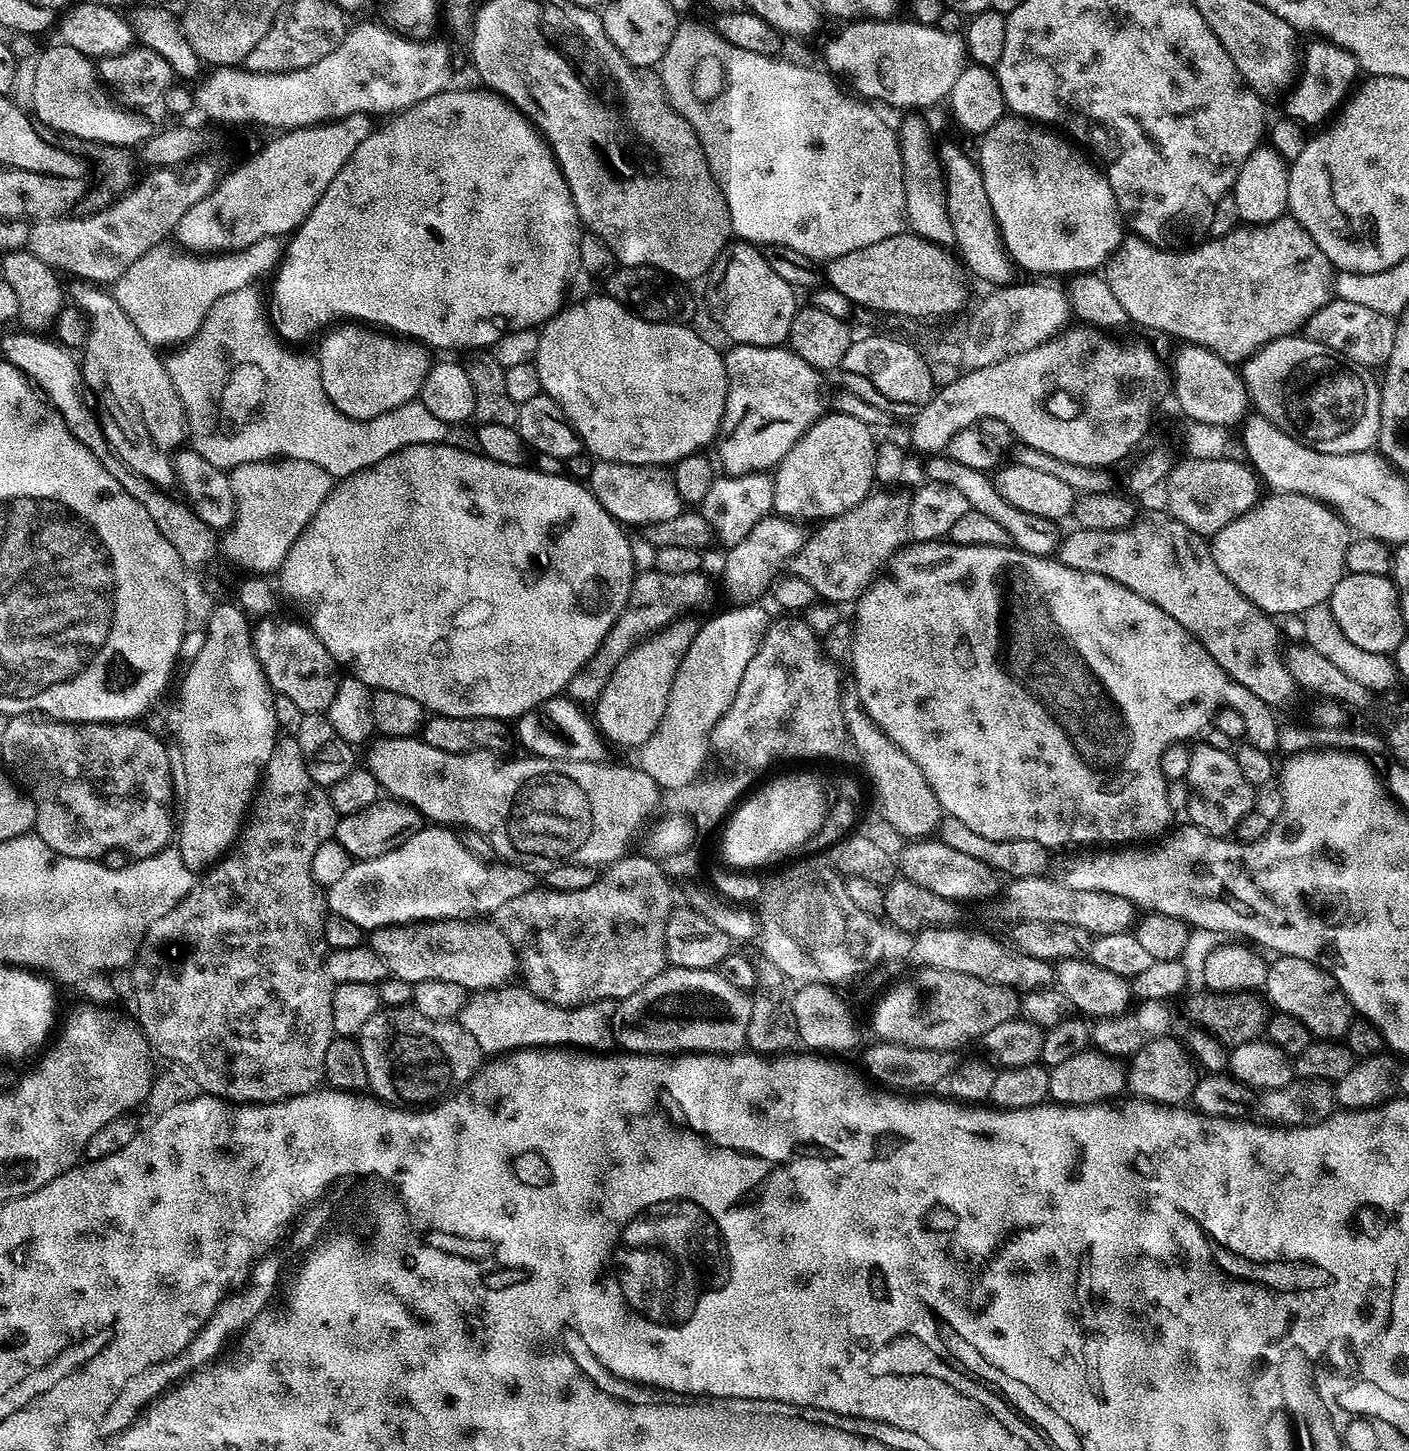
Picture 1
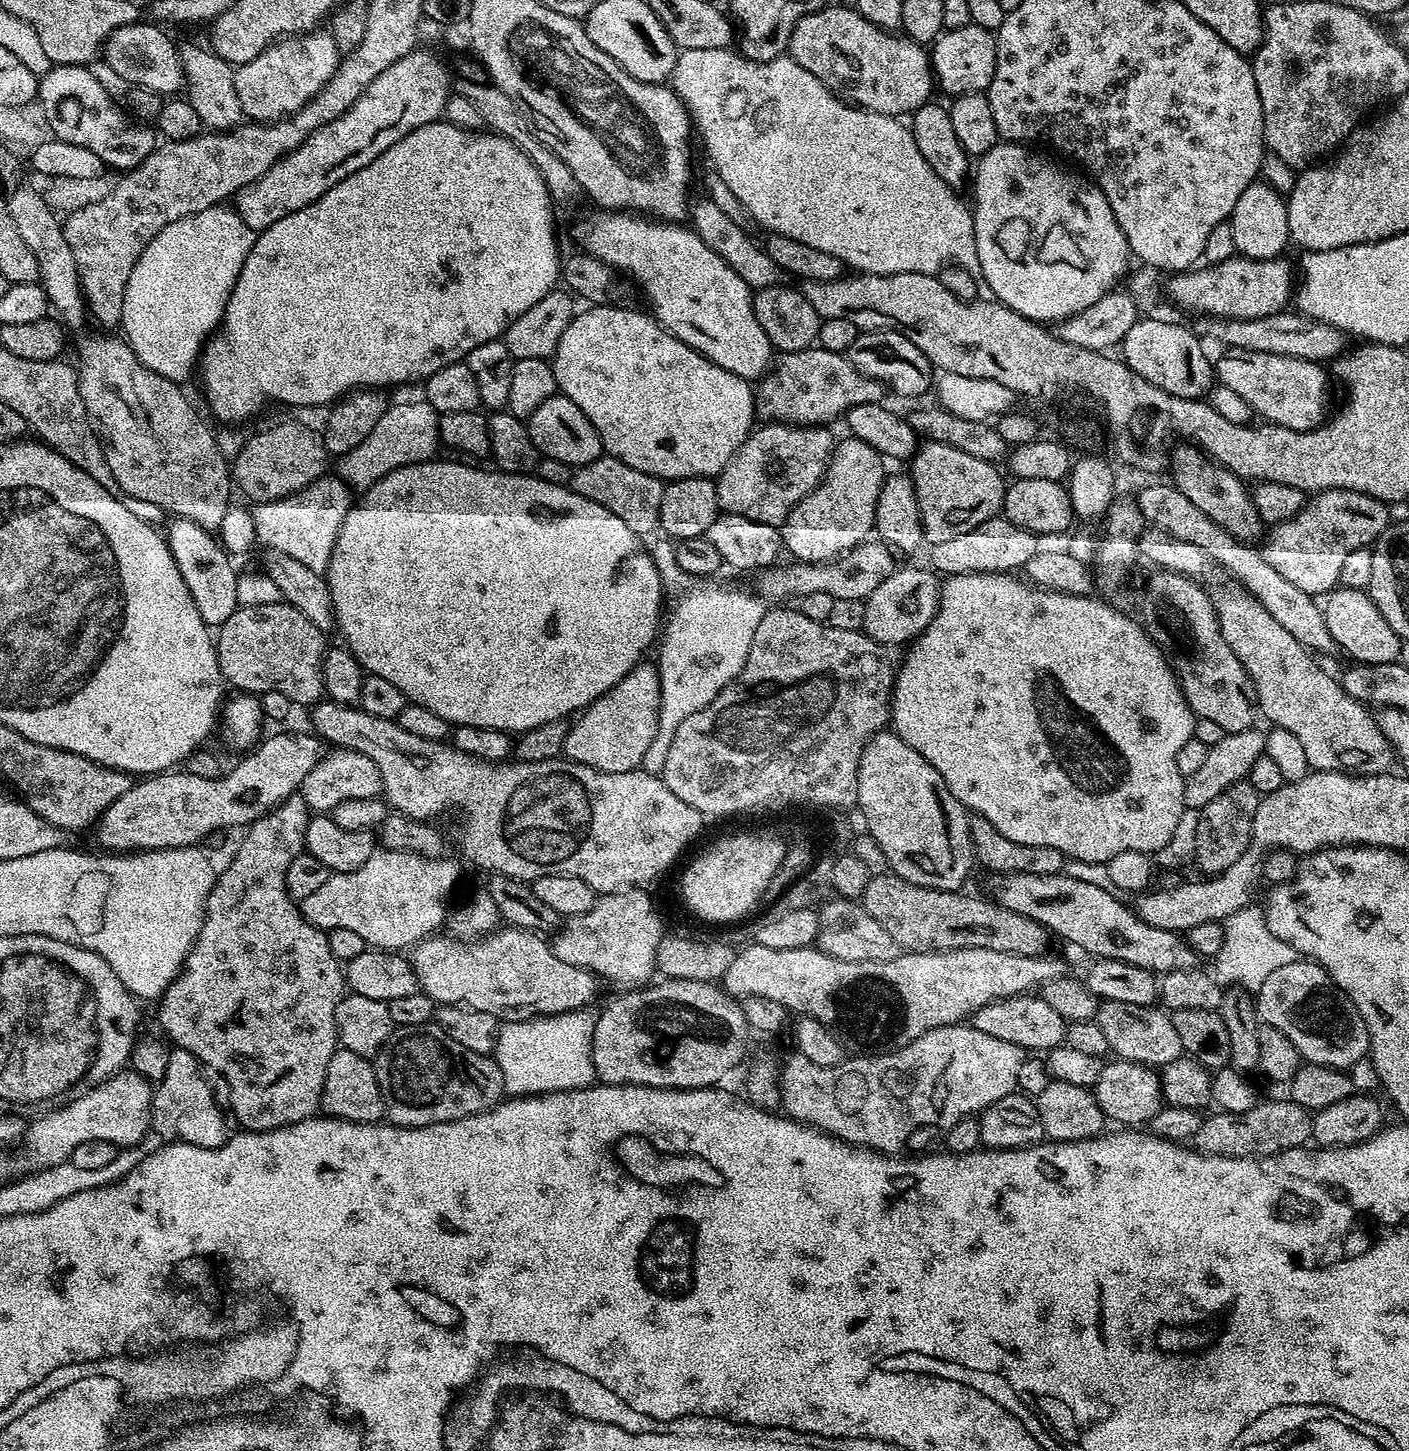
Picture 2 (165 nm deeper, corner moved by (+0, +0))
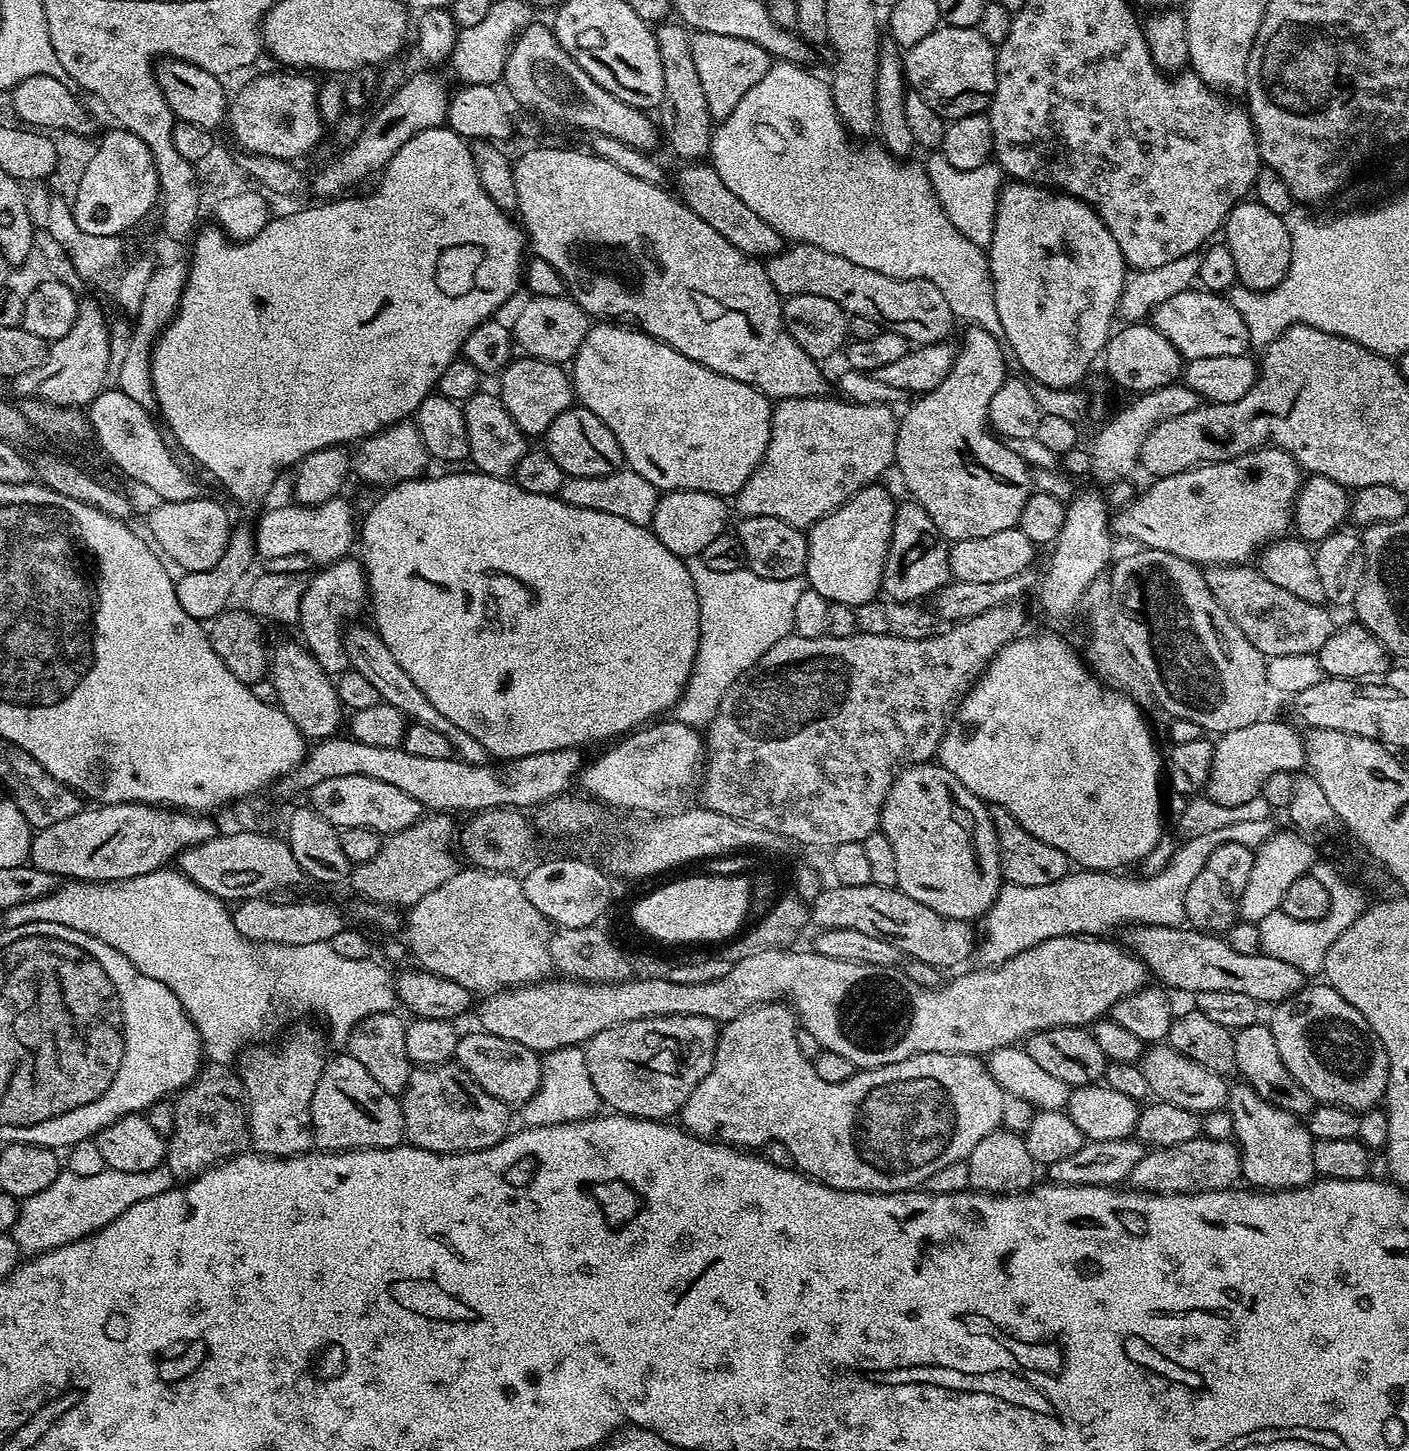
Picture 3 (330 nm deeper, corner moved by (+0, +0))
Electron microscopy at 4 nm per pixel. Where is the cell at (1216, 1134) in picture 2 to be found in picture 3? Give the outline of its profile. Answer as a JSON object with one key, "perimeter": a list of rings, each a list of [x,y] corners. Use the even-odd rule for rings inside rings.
{"perimeter":[[[1201,1134],[1182,1146],[1152,1148],[1134,1166],[1130,1177],[1133,1189],[1153,1194],[1191,1196],[1193,1192],[1217,1192],[1231,1188],[1241,1179],[1240,1149],[1232,1140],[1212,1140]]]}

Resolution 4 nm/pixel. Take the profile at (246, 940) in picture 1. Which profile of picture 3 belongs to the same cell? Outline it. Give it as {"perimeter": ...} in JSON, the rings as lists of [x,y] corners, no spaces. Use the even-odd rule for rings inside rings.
{"perimeter":[[[300,1028],[293,1036],[286,1037],[277,1048],[252,1048],[246,1052],[239,1057],[241,1060],[238,1076],[244,1081],[251,1147],[262,1156],[301,1156],[303,1152],[313,1151],[310,1102],[314,1098],[314,1089],[318,1086],[318,1078],[322,1078],[326,1063],[323,1038],[316,1032],[307,1032],[306,1029]]]}

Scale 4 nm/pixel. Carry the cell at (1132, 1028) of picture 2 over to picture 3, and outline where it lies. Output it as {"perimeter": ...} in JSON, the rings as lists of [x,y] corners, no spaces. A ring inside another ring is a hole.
{"perimeter":[[[1157,1042],[1145,1047],[1138,1067],[1146,1078],[1149,1093],[1157,1101],[1182,1106],[1182,1110],[1190,1110],[1197,1114],[1213,1112],[1227,1105],[1229,1081],[1221,1073],[1206,1070],[1206,1066],[1198,1066],[1198,1062],[1186,1058],[1167,1042]]]}

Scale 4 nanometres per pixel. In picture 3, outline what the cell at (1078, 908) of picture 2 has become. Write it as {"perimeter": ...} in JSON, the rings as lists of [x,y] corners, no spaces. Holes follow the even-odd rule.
{"perimeter":[[[1137,924],[1123,929],[1122,944],[1127,951],[1139,958],[1153,977],[1156,976],[1165,989],[1177,988],[1180,992],[1195,994],[1206,990],[1230,990],[1234,994],[1246,994],[1254,998],[1261,1005],[1275,1006],[1286,998],[1298,994],[1306,986],[1305,973],[1298,970],[1298,966],[1290,966],[1290,962],[1282,962],[1280,958],[1263,954],[1238,954],[1229,946],[1227,939],[1210,932],[1201,932],[1191,926],[1146,926]]]}

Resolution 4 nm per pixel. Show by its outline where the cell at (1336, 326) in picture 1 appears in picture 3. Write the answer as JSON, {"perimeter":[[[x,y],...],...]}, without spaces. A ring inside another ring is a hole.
{"perimeter":[[[1189,290],[1182,294],[1174,294],[1174,298],[1166,298],[1150,320],[1154,327],[1180,352],[1185,361],[1194,358],[1218,358],[1219,356],[1242,356],[1249,351],[1246,322],[1242,322],[1242,314],[1234,310],[1234,306],[1223,295],[1207,290]]]}

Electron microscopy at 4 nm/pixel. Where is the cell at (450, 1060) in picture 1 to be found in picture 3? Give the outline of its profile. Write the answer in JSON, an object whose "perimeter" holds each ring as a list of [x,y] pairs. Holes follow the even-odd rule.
{"perimeter":[[[455,1062],[413,1067],[399,1102],[404,1111],[407,1143],[422,1150],[442,1154],[486,1150],[502,1142],[513,1127],[513,1109],[486,1094],[486,1090],[474,1082],[470,1073]]]}

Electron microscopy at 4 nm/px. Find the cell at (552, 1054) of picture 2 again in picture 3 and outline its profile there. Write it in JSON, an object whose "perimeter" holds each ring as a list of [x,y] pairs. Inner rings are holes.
{"perimeter":[[[559,1048],[547,1053],[542,1060],[540,1085],[529,1100],[519,1105],[518,1116],[529,1128],[569,1124],[575,1120],[588,1120],[601,1111],[602,1101],[594,1082],[590,1082],[590,1070],[586,1070],[584,1048]]]}

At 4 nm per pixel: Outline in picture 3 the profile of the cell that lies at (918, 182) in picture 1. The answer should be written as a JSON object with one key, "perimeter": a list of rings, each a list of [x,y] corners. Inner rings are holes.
{"perimeter":[[[968,326],[963,330],[964,345],[959,345],[950,374],[942,378],[933,392],[917,395],[913,399],[916,401],[907,405],[908,413],[899,417],[896,426],[895,471],[900,471],[907,495],[934,518],[934,526],[938,526],[941,536],[949,542],[986,538],[986,534],[998,534],[998,530],[1017,527],[1022,506],[1026,506],[1034,491],[1032,468],[1018,458],[989,425],[990,400],[1009,375],[999,339],[981,328]]]}

